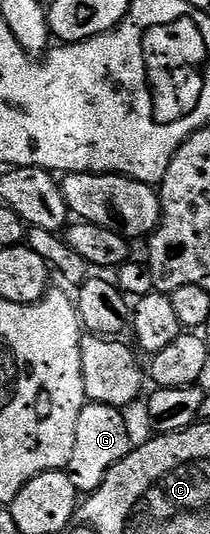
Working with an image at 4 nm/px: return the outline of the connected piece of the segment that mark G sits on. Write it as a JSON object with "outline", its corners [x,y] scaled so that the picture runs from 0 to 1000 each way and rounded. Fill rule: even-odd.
{"outline":[[[414,753],[381,772],[381,787],[362,787],[362,831],[343,831],[343,861],[324,861],[310,876],[376,927],[424,929],[467,918],[524,878],[619,850],[619,798],[581,775],[595,773],[557,760],[452,753]]]}

